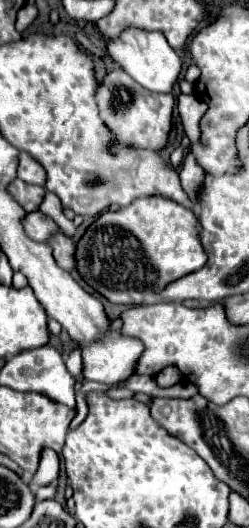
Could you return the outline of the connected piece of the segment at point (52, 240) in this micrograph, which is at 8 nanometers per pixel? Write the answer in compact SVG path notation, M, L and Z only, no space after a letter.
M56 232L54 236L48 238L48 246L52 248L54 258L56 258L60 268L64 268L68 272L74 270L74 260L72 260L72 256L74 256L74 240L70 236L66 236L62 232Z

